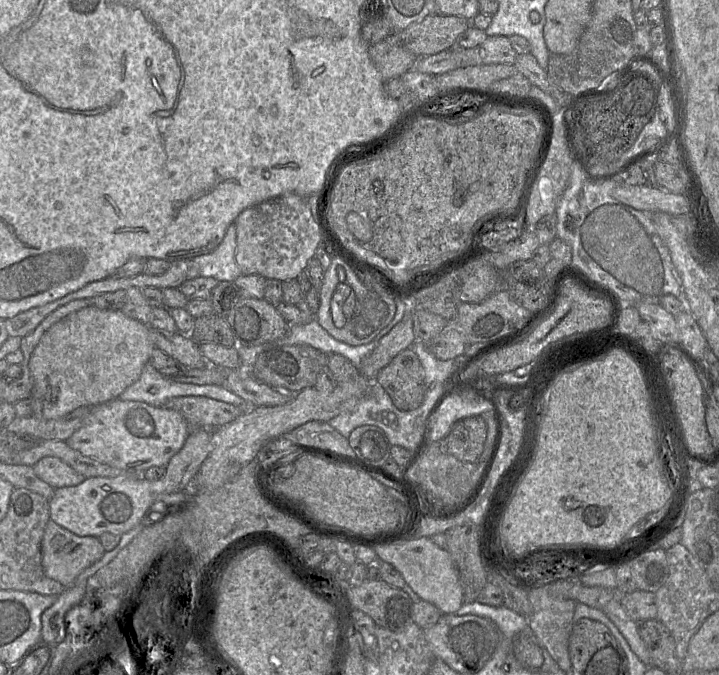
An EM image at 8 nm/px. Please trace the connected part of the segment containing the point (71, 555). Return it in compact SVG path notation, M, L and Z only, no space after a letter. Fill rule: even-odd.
M49 520L42 540L42 566L45 574L65 587L74 584L84 569L101 559L105 550L95 536L78 536Z

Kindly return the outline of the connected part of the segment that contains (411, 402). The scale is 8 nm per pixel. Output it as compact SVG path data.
M406 348L376 376L376 382L390 396L393 404L402 411L417 409L424 401L426 378L424 368L414 351Z

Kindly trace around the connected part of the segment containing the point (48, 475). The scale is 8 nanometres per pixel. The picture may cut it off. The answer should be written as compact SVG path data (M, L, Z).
M54 456L42 458L33 468L35 474L53 488L76 486L86 479L70 465Z

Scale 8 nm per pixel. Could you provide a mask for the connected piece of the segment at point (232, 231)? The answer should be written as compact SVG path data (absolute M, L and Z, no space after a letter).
M234 222L228 227L222 242L216 249L210 253L191 259L198 267L199 276L212 277L219 282L234 282L242 275L235 261L236 236L236 226Z

